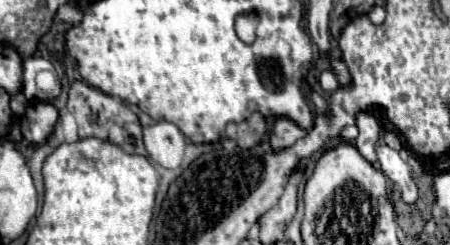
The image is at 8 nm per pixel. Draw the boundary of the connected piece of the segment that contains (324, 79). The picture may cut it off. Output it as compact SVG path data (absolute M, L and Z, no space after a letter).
M323 71L321 73L321 77L319 77L319 85L325 89L325 91L333 91L333 89L337 89L337 77L335 77L335 73L333 71Z

